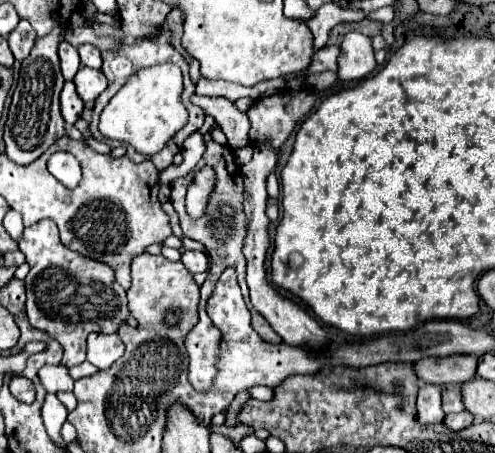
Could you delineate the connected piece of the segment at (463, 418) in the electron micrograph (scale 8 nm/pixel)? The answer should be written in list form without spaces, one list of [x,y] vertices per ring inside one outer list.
[[[466,410],[458,412],[458,414],[448,414],[444,418],[444,422],[450,430],[462,430],[462,428],[468,428],[472,424],[472,414],[466,412]]]

